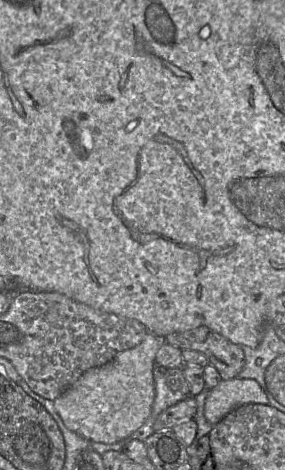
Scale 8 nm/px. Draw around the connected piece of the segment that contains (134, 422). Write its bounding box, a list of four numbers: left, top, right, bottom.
[53,332,163,444]

